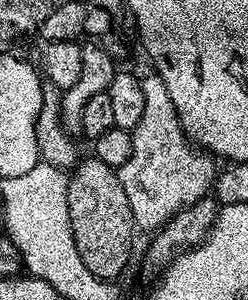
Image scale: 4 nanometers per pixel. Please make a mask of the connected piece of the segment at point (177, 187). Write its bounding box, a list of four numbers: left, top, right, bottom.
[116,74,216,230]

